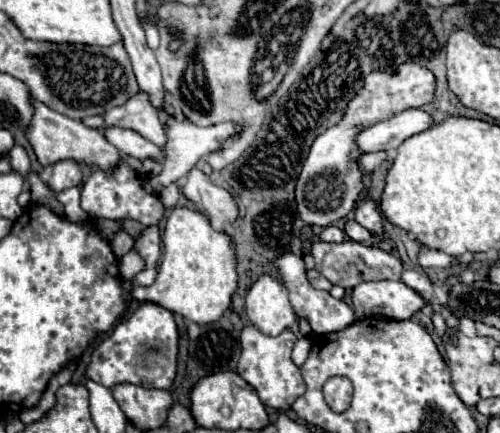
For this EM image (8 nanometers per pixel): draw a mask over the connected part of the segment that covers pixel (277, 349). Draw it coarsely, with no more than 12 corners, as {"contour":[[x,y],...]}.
{"contour":[[254,325],[240,333],[238,373],[266,407],[286,411],[304,393],[290,359],[296,335]]}

